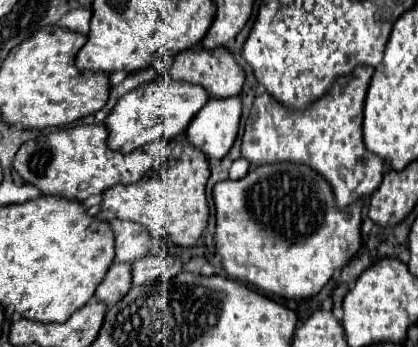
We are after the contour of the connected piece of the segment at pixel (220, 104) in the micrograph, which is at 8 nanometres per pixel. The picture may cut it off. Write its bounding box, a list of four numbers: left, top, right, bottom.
[187,97,241,159]

